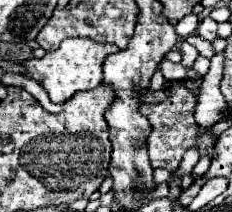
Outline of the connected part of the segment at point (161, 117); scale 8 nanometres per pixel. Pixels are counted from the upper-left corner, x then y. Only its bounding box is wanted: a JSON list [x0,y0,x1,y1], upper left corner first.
[140,81,216,171]

